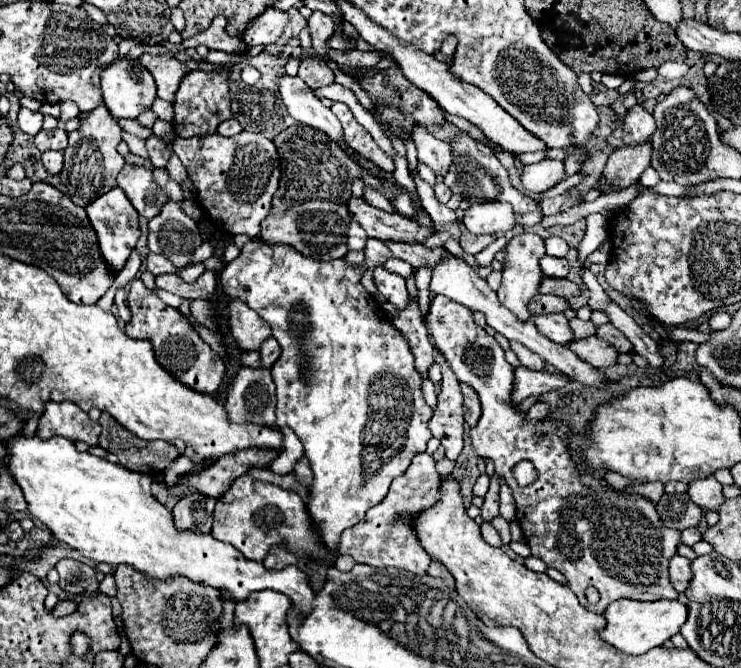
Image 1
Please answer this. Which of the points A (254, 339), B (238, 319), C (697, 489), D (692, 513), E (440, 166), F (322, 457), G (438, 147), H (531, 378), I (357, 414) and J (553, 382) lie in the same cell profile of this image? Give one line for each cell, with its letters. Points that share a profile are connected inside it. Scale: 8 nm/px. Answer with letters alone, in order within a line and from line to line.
A B
C
D
E G
F I
H J

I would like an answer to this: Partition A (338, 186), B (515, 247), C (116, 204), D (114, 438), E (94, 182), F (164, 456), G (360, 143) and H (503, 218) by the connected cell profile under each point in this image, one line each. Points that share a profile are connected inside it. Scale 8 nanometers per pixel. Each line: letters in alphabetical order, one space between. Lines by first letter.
A
B
C
D F
E
G
H

